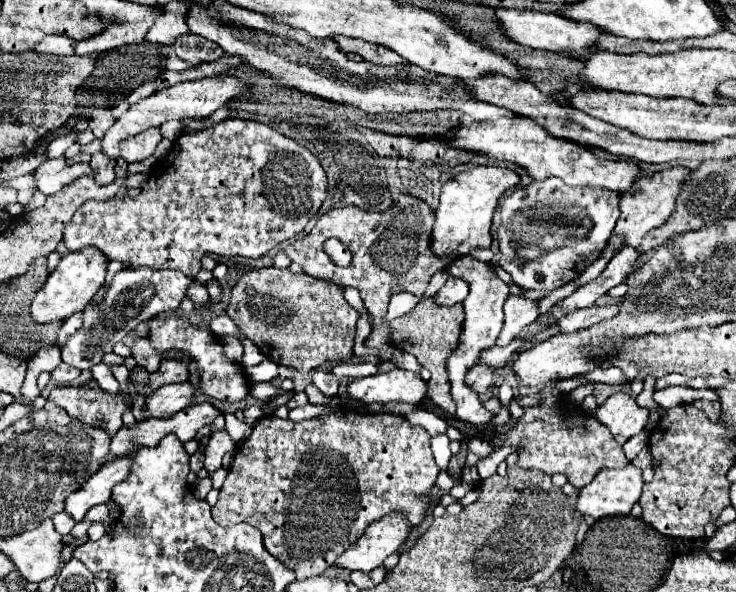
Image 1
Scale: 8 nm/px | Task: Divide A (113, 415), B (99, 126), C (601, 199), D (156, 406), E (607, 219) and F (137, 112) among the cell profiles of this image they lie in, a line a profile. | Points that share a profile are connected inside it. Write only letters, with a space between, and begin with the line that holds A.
A
B
C E
D
F

